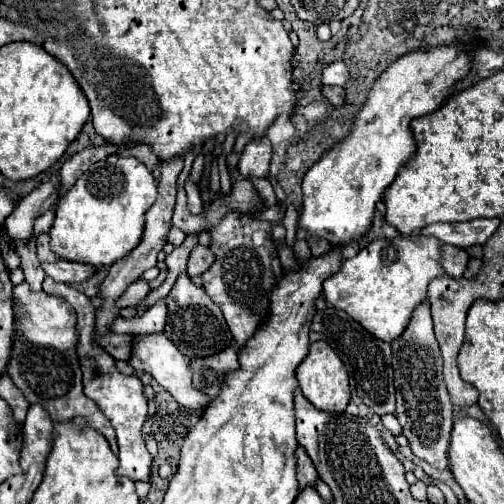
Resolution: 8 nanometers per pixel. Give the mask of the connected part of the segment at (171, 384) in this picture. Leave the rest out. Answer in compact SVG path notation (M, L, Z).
M147 334L147 336L135 336L133 342L133 356L129 360L129 364L135 370L143 370L147 374L153 376L153 380L157 380L157 384L161 384L181 406L195 410L195 412L203 412L207 408L207 404L211 402L211 398L205 392L199 392L199 388L193 386L193 376L191 376L191 360L187 356L183 356L175 344L163 334Z

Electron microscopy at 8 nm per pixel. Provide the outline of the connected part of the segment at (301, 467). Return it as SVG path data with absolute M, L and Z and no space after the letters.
M301 446L297 448L297 480L299 480L299 490L305 490L307 486L315 488L315 484L317 484L315 466Z

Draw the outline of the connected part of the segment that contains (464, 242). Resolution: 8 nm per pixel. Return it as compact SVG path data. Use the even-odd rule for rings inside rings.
M477 218L457 224L429 224L421 230L421 234L435 236L441 242L457 248L469 248L475 244L485 244L493 234L493 226L499 226L499 218Z

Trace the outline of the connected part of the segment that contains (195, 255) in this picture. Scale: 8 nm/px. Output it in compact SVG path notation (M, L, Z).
M195 246L189 254L189 262L187 262L187 274L193 276L201 276L203 272L207 272L211 268L211 264L215 262L215 254L211 252L209 246Z

